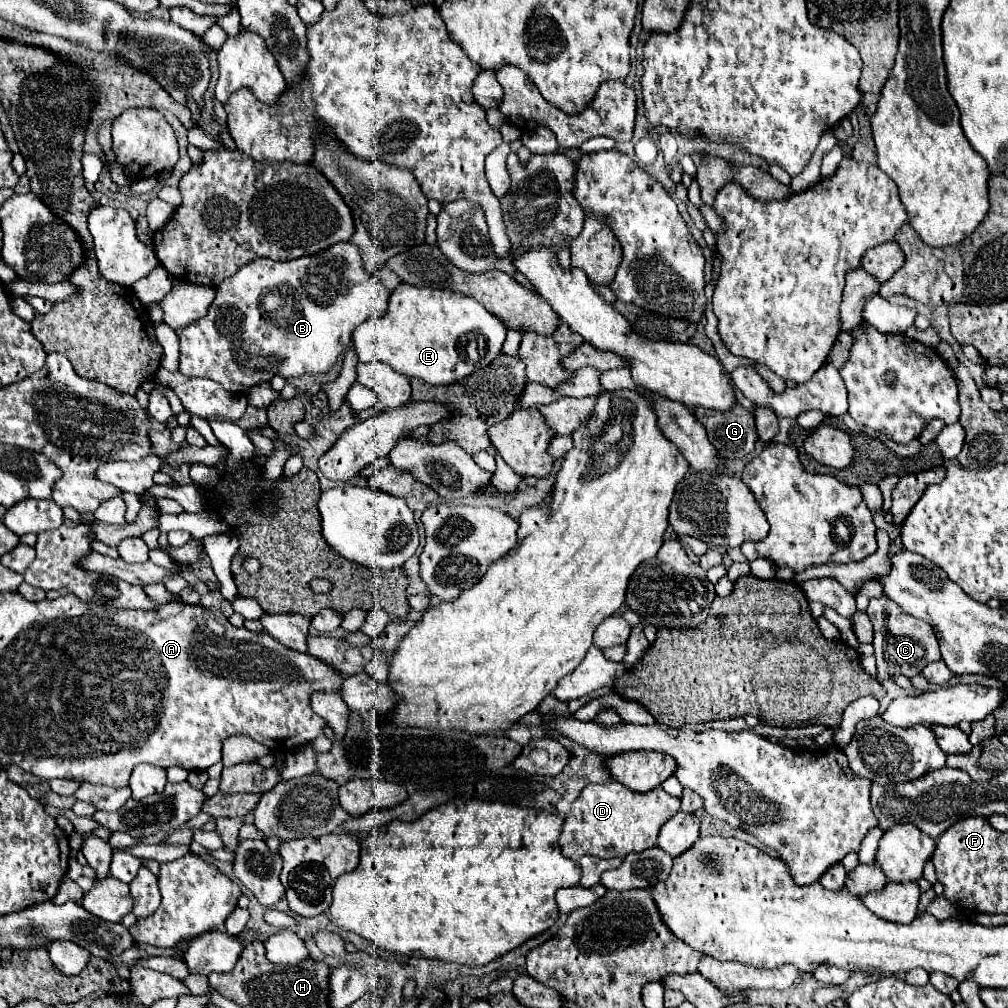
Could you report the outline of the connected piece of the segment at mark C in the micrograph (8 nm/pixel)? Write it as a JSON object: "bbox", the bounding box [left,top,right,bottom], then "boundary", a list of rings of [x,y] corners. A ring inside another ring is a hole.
{"bbox":[867,597,941,681],"boundary":[[[879,597],[879,599],[869,599],[869,609],[867,615],[875,627],[875,639],[873,639],[873,647],[875,647],[875,657],[877,657],[877,679],[885,681],[889,679],[893,673],[903,673],[905,677],[913,677],[919,675],[921,669],[931,663],[941,659],[941,653],[937,647],[937,635],[935,629],[925,623],[915,619],[913,615],[905,613],[895,601],[891,601],[889,597]]]}

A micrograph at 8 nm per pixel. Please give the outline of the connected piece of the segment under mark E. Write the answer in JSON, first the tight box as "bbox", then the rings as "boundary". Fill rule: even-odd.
{"bbox":[351,283,505,385],"boundary":[[[401,283],[391,293],[387,315],[363,321],[353,331],[351,341],[359,363],[383,361],[395,371],[419,377],[429,385],[451,385],[501,355],[505,333],[503,323],[467,295]]]}

